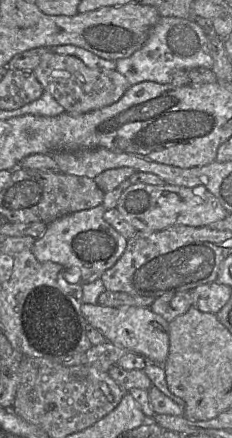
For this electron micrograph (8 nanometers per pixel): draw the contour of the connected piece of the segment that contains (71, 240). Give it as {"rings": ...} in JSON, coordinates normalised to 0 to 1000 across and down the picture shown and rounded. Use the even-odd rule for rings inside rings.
{"rings":[[[431,466],[392,477],[289,489],[228,505],[203,516],[185,537],[151,548],[138,566],[147,584],[172,598],[237,598],[263,605],[302,646],[358,651],[435,637],[440,626],[487,610],[530,582],[552,555],[547,543],[448,502],[453,482],[444,466]]]}

